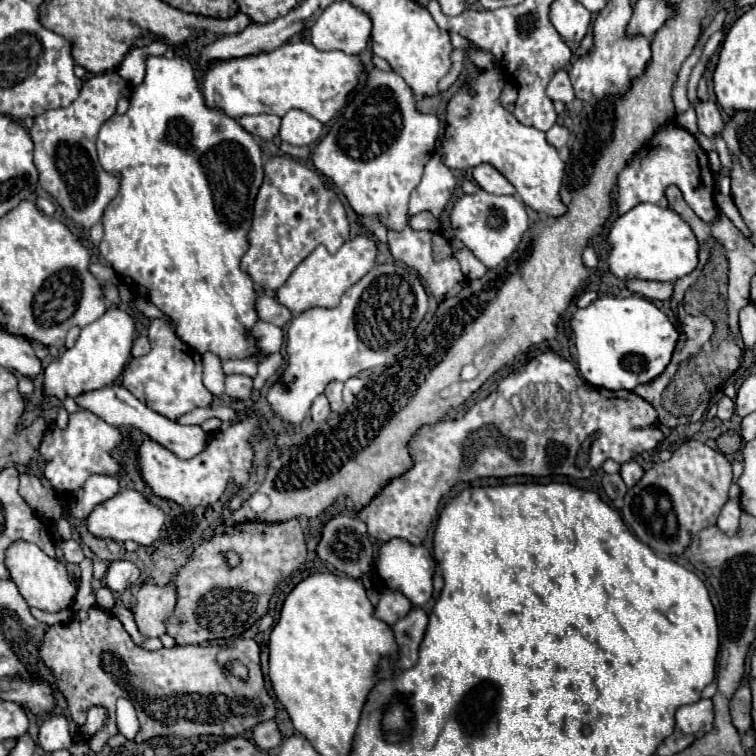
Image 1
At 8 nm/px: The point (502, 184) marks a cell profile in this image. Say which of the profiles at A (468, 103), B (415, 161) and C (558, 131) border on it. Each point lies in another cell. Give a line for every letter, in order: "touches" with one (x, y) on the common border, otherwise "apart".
A: touches (497, 171)
B: apart
C: apart

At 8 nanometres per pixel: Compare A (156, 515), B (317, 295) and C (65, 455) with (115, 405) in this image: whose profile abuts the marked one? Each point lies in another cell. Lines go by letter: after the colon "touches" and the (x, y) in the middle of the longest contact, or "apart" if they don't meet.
A: apart
B: apart
C: touches (101, 418)

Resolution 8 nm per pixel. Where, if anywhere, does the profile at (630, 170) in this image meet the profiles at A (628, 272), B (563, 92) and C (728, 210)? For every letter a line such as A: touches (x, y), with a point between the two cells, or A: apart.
A: touches (642, 203)
B: apart
C: touches (716, 202)

